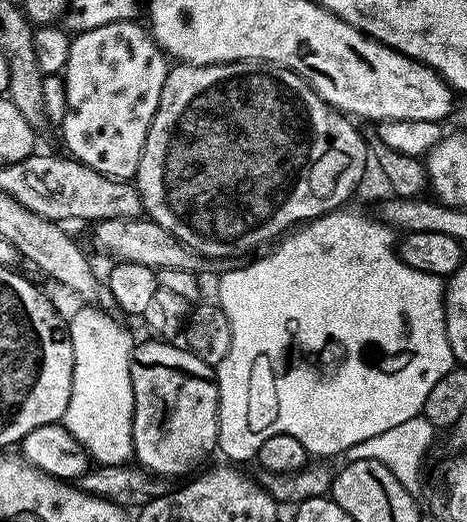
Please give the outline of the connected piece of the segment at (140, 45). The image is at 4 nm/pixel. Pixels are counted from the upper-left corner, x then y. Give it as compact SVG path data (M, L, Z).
M129 20L127 22L111 22L102 24L102 28L90 28L81 30L71 39L69 44L69 55L66 58L65 66L62 71L64 87L66 88L66 104L68 111L62 123L64 129L64 142L68 145L67 153L76 161L94 168L94 172L102 172L107 178L118 178L121 180L132 180L136 177L136 169L140 163L140 157L146 144L146 136L150 132L150 124L158 112L158 100L162 96L162 84L166 84L166 76L170 69L169 59L166 57L160 46L152 39L151 33L143 25L139 26L139 21Z

